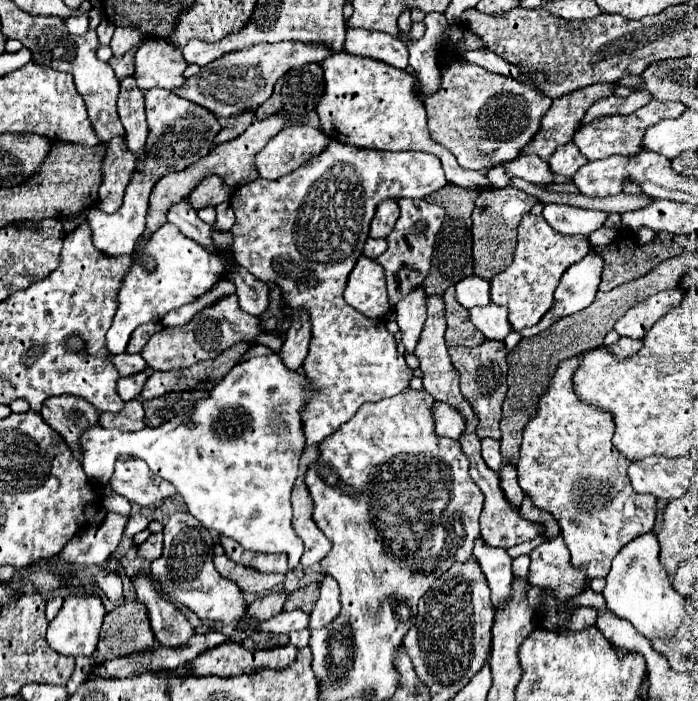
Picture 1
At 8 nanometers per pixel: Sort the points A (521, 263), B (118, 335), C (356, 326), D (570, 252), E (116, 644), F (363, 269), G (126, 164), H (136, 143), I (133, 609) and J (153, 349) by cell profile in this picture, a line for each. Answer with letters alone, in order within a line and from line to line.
A D
B
C
E I
F
G
H
J

